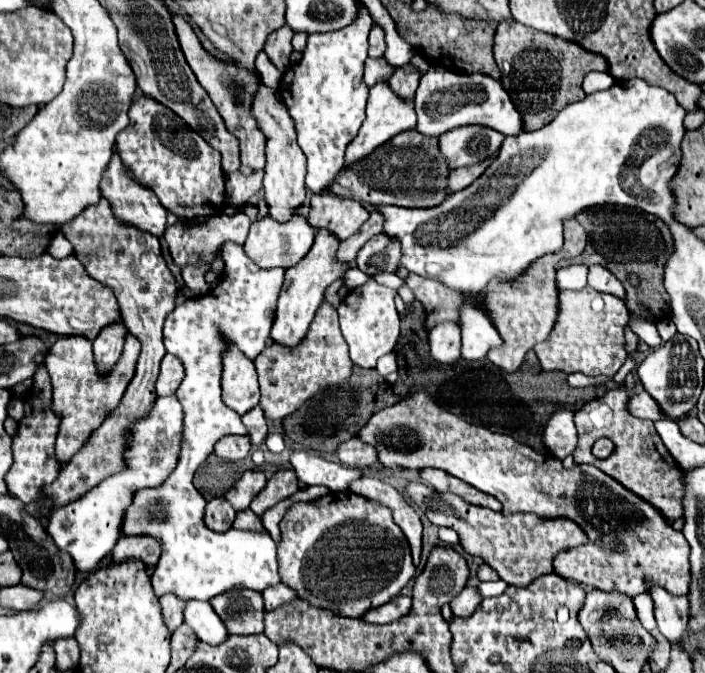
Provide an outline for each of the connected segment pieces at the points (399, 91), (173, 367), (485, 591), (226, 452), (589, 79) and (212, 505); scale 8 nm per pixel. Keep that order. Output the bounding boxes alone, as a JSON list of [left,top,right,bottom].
[[388,63,422,99],[156,353,184,395],[478,579,508,599],[214,435,250,461],[584,71,614,95],[206,497,234,531]]

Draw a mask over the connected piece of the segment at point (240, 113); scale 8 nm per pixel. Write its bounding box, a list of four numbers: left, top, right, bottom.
[168,7,266,171]

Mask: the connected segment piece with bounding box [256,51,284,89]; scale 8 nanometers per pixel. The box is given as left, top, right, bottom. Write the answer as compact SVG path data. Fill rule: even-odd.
M262 51L260 55L258 55L258 59L256 59L256 71L260 73L260 79L262 79L262 83L264 85L268 85L268 87L272 87L272 89L276 89L278 85L280 85L280 79L282 79L282 71L280 69L276 69L274 65L272 65L272 61L268 61L268 55Z

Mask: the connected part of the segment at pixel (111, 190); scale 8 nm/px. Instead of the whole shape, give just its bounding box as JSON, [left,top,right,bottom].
[100,153,168,237]

